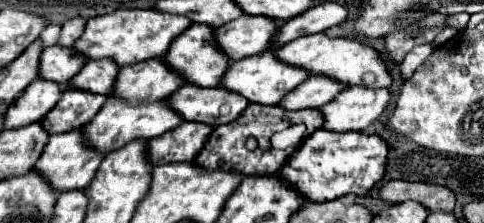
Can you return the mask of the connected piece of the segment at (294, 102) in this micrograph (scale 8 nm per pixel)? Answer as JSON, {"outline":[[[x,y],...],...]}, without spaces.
{"outline":[[[307,77],[301,85],[297,85],[291,93],[287,93],[281,101],[279,107],[289,109],[289,111],[299,111],[299,109],[317,109],[331,99],[343,89],[339,81],[333,81],[329,77]]]}

